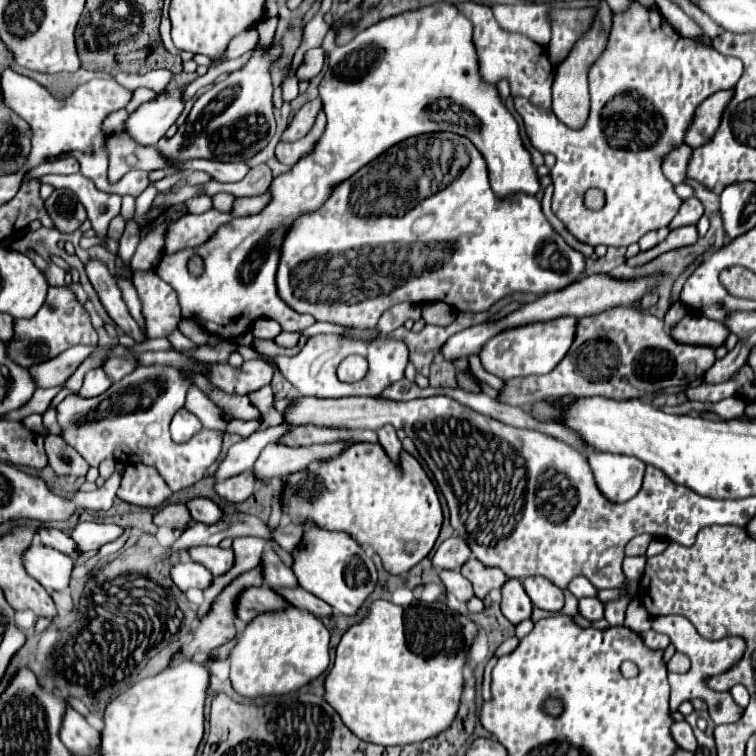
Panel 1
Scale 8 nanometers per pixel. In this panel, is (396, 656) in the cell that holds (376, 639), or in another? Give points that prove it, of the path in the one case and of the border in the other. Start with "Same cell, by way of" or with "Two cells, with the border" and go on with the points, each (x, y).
Same cell, by way of (386, 650)

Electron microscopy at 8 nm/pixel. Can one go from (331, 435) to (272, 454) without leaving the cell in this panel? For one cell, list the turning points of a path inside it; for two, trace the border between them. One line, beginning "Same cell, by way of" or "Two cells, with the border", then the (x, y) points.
Two cells, with the border (275, 442), (277, 445), (286, 445), (290, 448), (311, 447), (311, 445), (329, 444), (334, 442), (346, 443)

